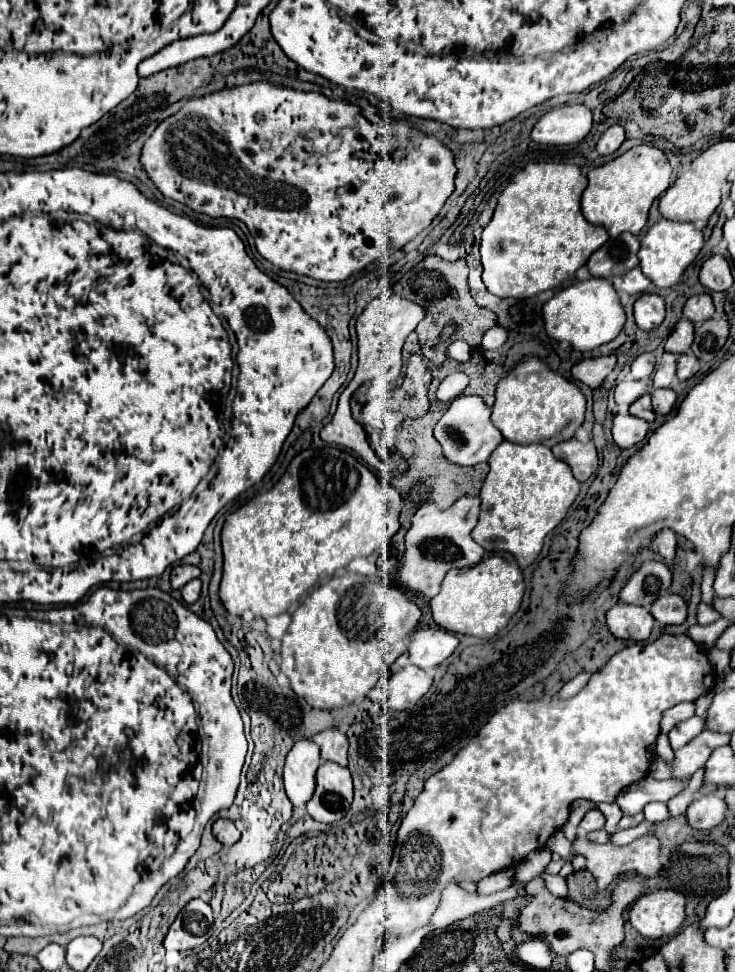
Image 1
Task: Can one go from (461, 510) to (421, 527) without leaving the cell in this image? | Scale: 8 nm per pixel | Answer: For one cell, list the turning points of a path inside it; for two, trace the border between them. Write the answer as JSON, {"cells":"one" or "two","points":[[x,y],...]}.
{"cells":"one","points":[[442,529]]}

